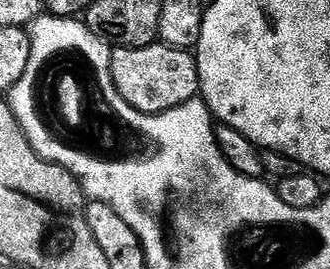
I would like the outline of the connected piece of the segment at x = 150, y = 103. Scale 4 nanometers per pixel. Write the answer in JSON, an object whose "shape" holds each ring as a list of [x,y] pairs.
{"shape":[[[162,44],[136,50],[116,46],[111,51],[111,71],[117,92],[133,104],[133,108],[146,114],[177,108],[199,94],[199,73],[195,55],[190,50],[177,50]]]}

